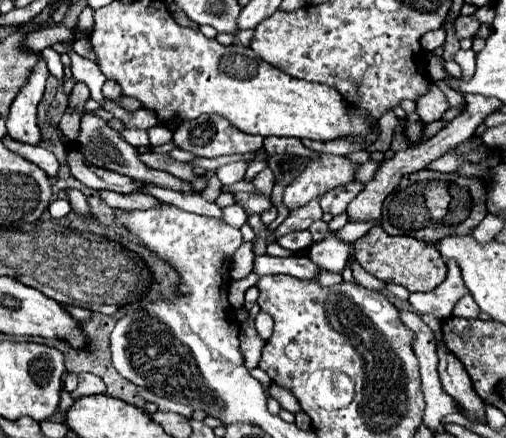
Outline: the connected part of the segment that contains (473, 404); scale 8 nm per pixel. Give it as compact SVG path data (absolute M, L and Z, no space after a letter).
M440 336L438 342L438 374L442 380L444 390L466 410L470 420L484 420L484 402L482 398L478 398L474 394L474 386L470 382L470 376L466 374L466 368L460 366L458 358L454 358L454 354L450 354L450 350L446 350L444 338Z

